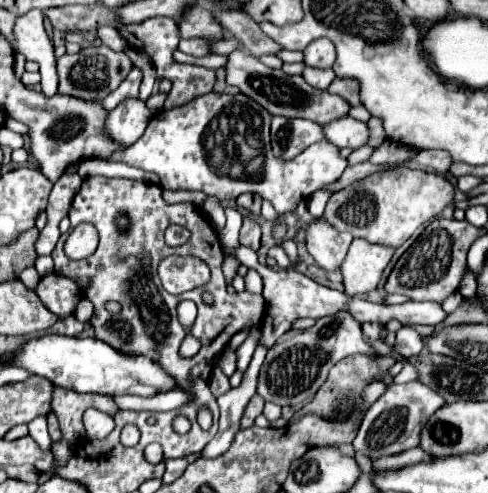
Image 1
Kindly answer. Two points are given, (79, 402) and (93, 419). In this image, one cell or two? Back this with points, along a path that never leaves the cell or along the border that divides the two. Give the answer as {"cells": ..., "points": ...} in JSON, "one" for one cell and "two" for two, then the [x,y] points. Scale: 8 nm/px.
{"cells":"two","points":[[86,437],[86,428],[84,428],[83,415],[87,409],[97,408],[98,410],[105,412],[107,415],[113,415]]}

